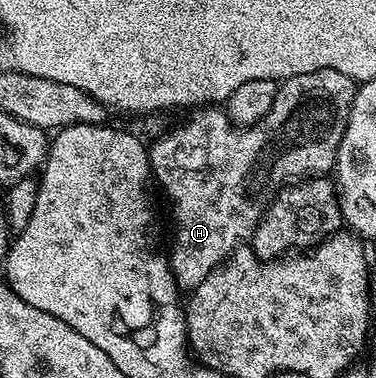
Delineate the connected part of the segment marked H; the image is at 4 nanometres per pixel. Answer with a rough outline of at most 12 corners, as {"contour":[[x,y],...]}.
{"contour":[[357,84],[279,86],[238,134],[223,108],[150,143],[195,289],[255,235],[272,178],[327,176]]}

